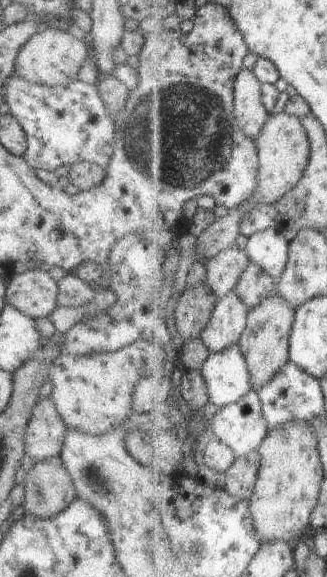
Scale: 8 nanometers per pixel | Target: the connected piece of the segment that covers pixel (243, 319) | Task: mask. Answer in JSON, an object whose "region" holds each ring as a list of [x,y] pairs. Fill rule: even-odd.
{"region":[[[237,288],[231,290],[225,298],[217,302],[211,322],[201,338],[210,352],[225,352],[227,348],[240,344],[241,336],[248,328],[250,308],[237,294]]]}

